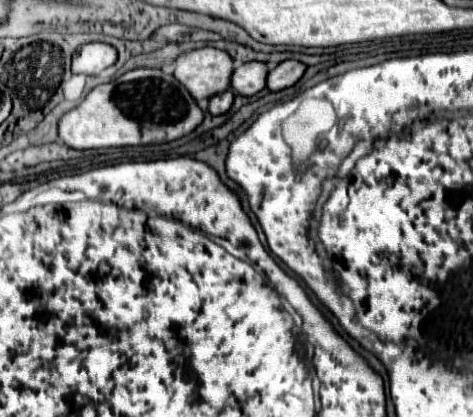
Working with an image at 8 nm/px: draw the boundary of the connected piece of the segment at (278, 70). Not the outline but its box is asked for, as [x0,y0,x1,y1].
[268,60,306,92]

